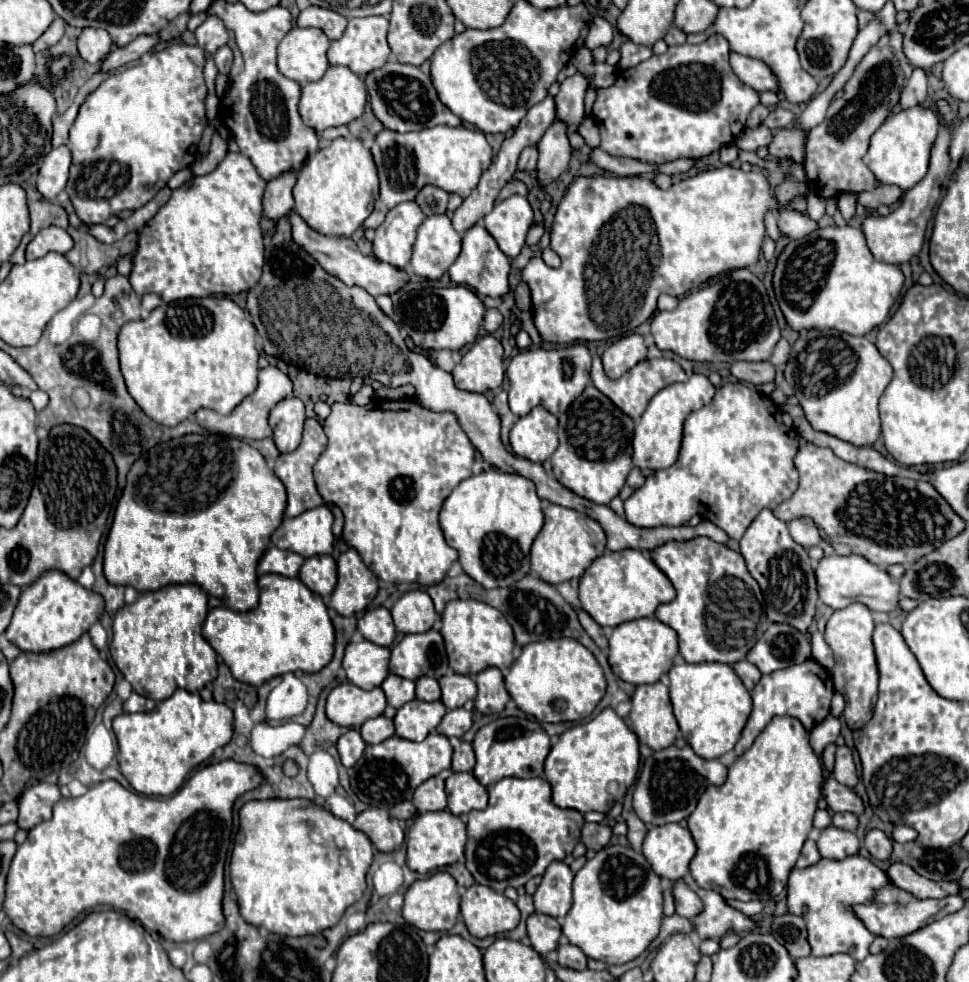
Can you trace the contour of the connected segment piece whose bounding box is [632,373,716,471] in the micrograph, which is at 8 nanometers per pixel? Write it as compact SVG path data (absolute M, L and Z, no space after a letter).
M694 373L686 383L672 383L668 387L664 387L660 393L656 393L652 397L652 401L648 403L644 415L640 417L640 421L634 427L634 439L632 439L632 447L634 447L632 463L634 463L634 467L652 469L652 471L670 467L680 453L684 419L692 411L708 405L714 399L714 393L716 393L716 387L702 373Z

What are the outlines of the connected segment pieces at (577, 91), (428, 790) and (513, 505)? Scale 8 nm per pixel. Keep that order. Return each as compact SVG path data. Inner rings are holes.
M576 73L574 77L568 77L562 85L558 95L554 97L556 103L556 121L564 125L580 123L584 117L584 95L588 89L588 81Z
M442 771L436 777L430 777L418 789L414 791L412 803L418 809L418 813L426 811L440 811L446 809L446 791L444 791L444 781L450 775L450 771Z
M490 469L468 477L450 493L450 497L444 501L440 509L440 525L448 545L458 551L458 561L464 573L470 575L474 581L478 581L484 589L494 589L494 587L510 587L528 575L530 571L528 553L536 535L544 525L544 515L540 509L540 499L536 495L534 483L530 479Z

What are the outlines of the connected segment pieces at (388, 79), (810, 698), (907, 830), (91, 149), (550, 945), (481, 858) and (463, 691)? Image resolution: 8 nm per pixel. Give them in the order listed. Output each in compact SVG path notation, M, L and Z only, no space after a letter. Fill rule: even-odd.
M388 61L384 67L374 69L366 75L366 89L368 89L372 113L386 129L406 133L406 131L420 131L420 129L434 127L434 125L452 125L454 127L454 125L462 123L446 105L440 103L434 87L430 83L430 77L424 75L414 65Z
M806 659L800 665L790 665L786 669L778 669L774 673L762 675L758 685L750 691L750 695L752 695L754 707L752 707L750 719L742 731L742 737L738 739L738 743L734 747L736 755L742 755L754 743L754 739L760 735L760 731L768 725L768 721L774 715L796 717L810 731L816 723L820 723L830 713L830 701L834 695L834 685L832 685L832 677L830 677L828 669L824 669L814 659Z
M900 825L894 829L894 841L898 843L908 843L908 841L916 841L918 839L918 831L906 825Z
M170 45L146 57L138 65L108 75L108 79L104 79L98 89L86 97L70 129L68 147L72 151L72 169L66 185L82 223L104 223L120 211L144 207L162 187L166 187L168 179L176 171L194 163L200 137L208 125L204 113L204 97L208 93L202 75L204 61L204 49L200 47Z
M532 913L526 921L526 929L528 929L530 943L538 953L550 953L558 947L560 925L554 917L542 915L542 913Z
M506 777L490 787L490 801L484 811L468 813L466 869L476 883L494 891L522 887L528 879L542 875L552 861L562 861L580 841L584 817L574 809L560 809L550 799L550 785L544 777Z
M448 671L444 677L440 677L440 689L442 689L440 701L448 709L458 709L466 701L476 697L474 679L470 675L458 675L454 671Z

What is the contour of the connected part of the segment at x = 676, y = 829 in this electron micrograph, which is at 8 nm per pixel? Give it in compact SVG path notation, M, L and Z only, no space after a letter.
M668 823L648 829L642 853L658 877L666 877L668 881L676 883L690 873L696 843L686 827Z

